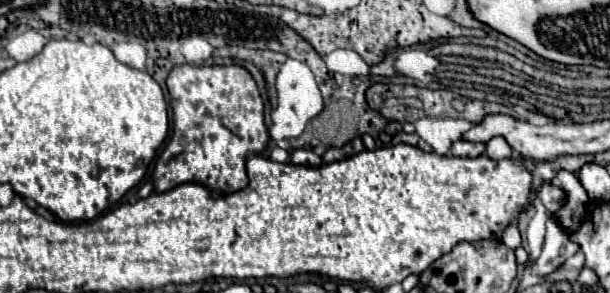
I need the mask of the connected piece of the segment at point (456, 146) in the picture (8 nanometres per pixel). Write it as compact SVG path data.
M457 140L451 146L451 154L453 156L461 156L461 158L475 158L485 154L485 144L483 142L469 142L469 140Z

